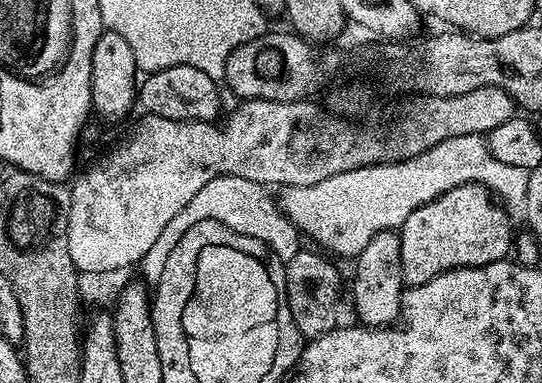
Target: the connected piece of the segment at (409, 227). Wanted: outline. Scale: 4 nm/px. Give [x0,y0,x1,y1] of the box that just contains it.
[398,186,513,285]

